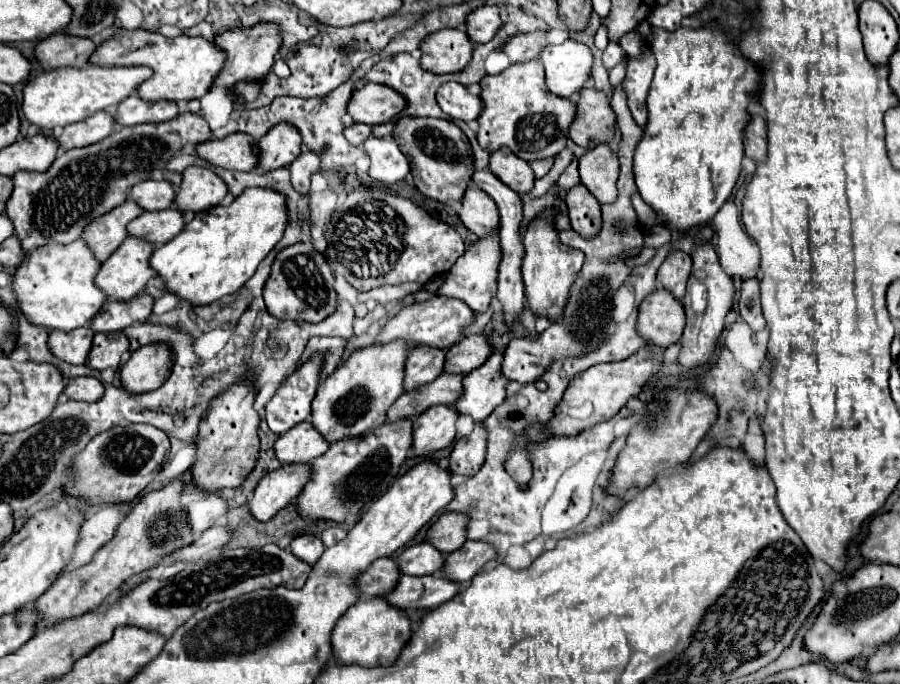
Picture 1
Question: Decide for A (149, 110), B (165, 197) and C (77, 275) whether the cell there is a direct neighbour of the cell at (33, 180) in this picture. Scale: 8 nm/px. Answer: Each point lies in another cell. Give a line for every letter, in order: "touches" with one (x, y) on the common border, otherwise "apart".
A: touches (148, 123)
B: touches (134, 185)
C: touches (53, 243)

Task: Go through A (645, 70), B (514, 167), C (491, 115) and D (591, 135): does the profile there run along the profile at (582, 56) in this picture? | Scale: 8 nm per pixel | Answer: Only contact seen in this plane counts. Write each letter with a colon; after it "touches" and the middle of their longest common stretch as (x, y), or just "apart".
A: apart
B: apart
C: touches (545, 83)
D: touches (581, 87)

